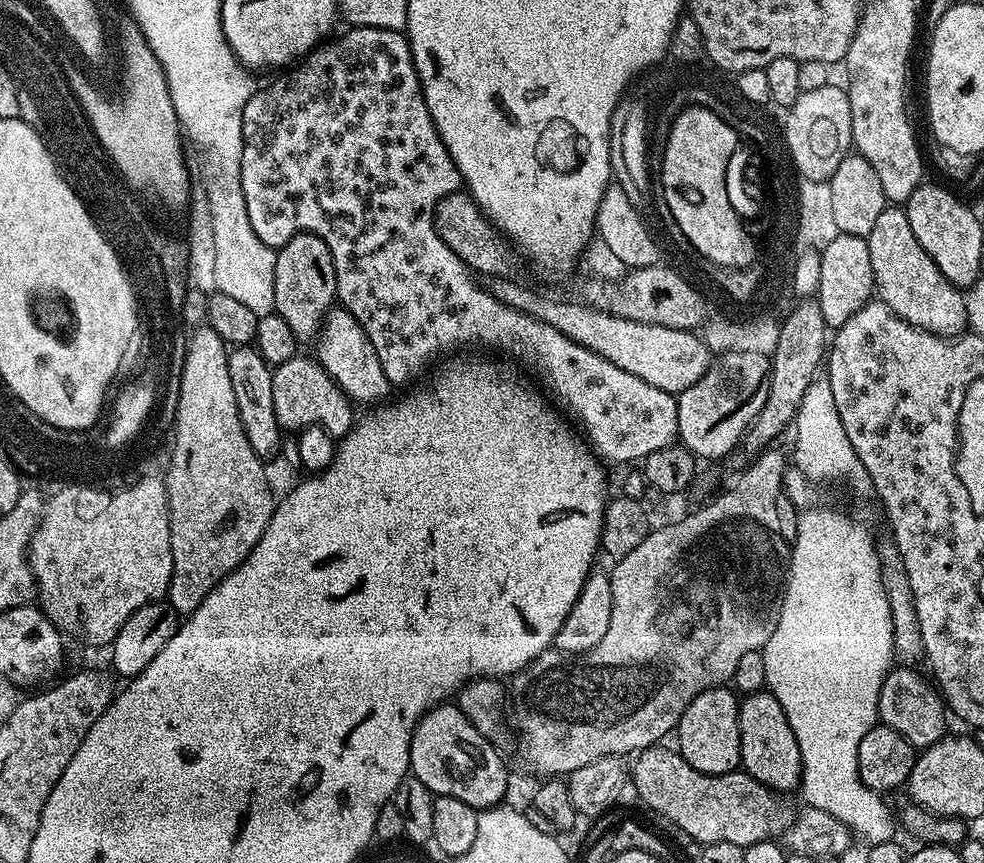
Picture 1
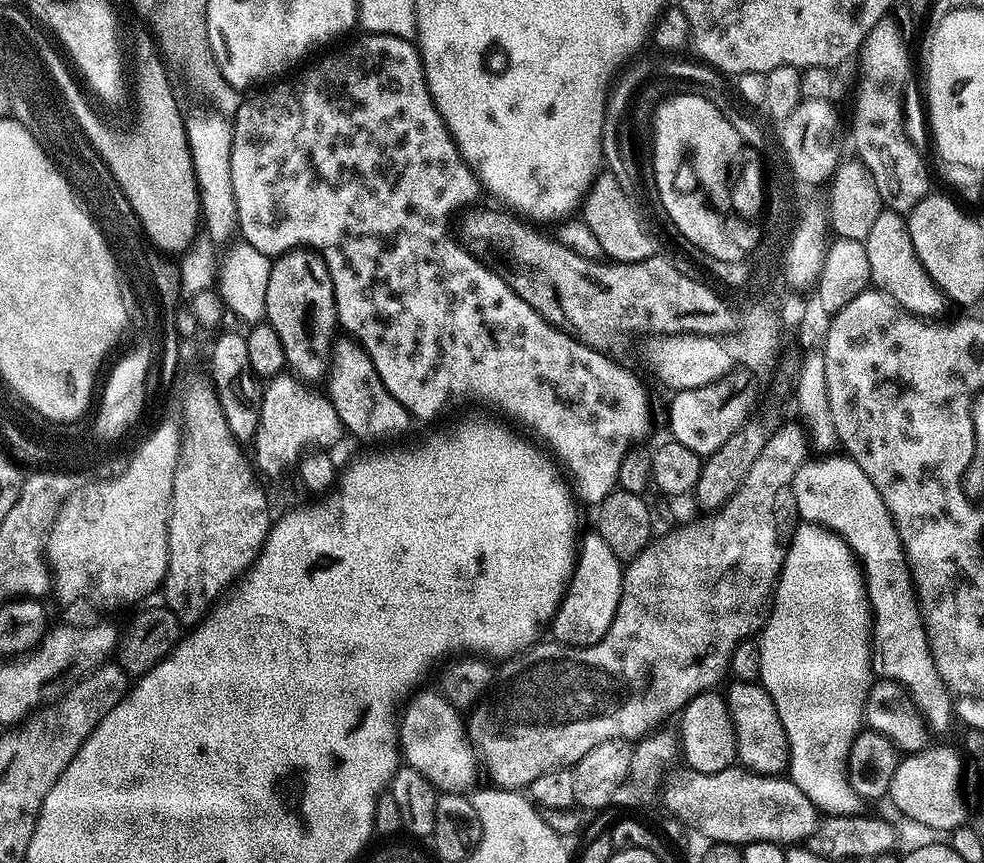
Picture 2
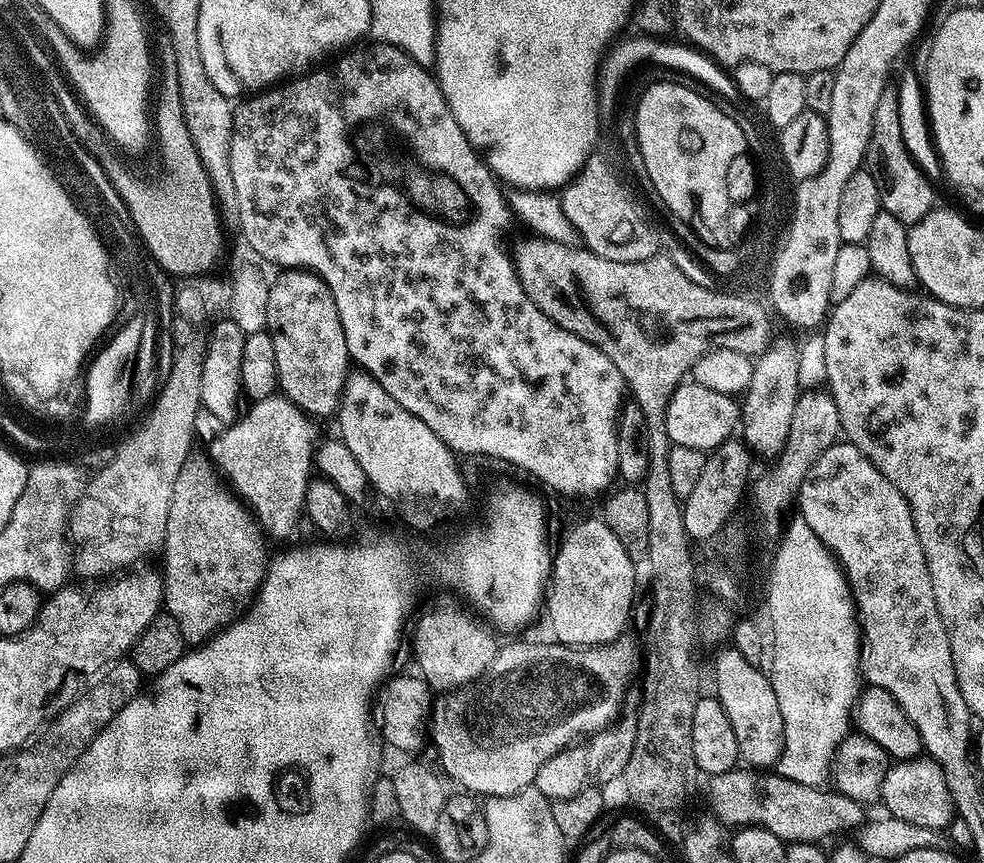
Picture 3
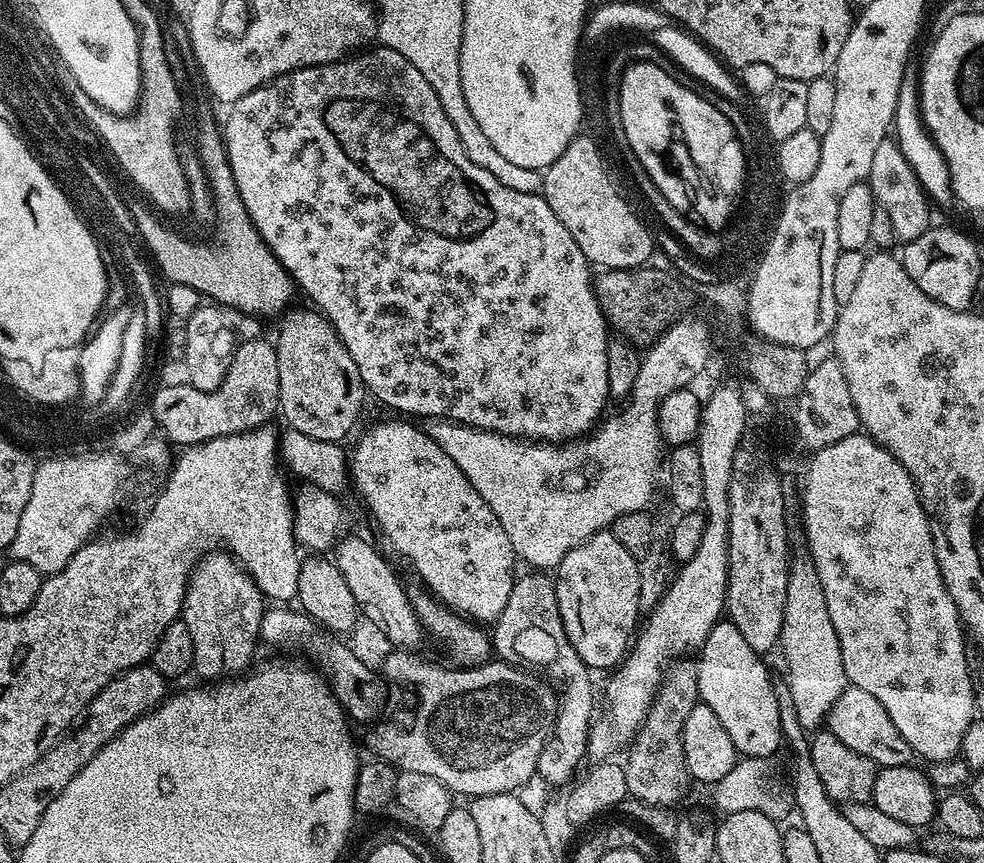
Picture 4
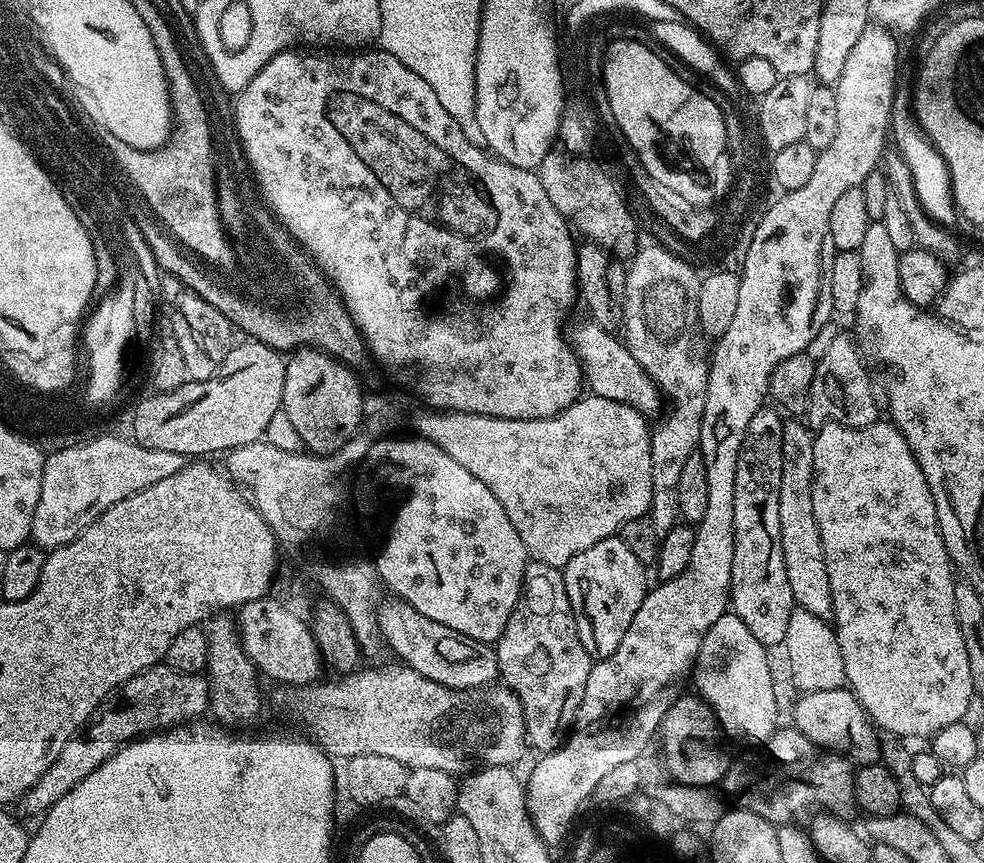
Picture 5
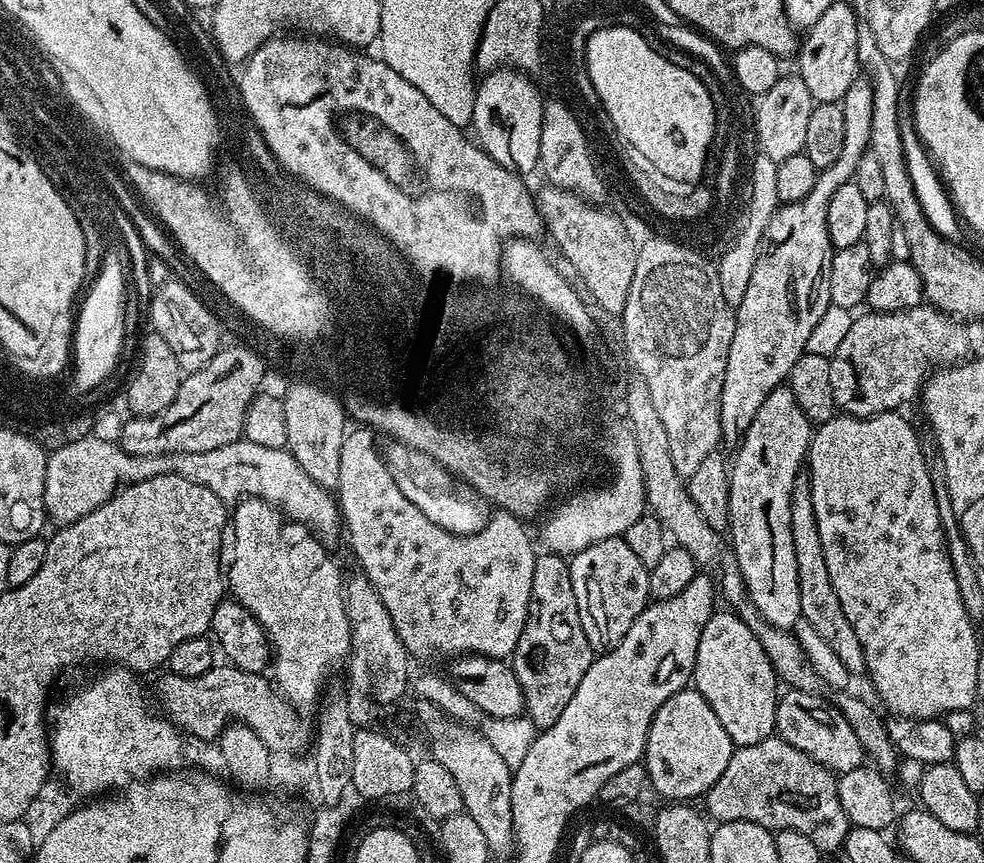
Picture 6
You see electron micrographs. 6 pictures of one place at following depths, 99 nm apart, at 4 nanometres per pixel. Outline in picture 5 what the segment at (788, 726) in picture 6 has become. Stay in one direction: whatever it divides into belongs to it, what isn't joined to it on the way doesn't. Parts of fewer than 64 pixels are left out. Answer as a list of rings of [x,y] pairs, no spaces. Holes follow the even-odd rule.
[[[847,687],[806,692],[792,705],[791,723],[803,736],[810,738],[810,742],[814,742],[817,748],[838,752],[856,762],[880,760],[881,737],[864,713],[856,695]]]

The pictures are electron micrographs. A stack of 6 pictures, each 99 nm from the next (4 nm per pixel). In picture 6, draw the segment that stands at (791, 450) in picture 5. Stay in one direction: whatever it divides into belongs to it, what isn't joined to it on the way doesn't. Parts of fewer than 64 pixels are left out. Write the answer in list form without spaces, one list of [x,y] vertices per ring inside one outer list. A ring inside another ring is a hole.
[[[807,475],[797,476],[790,504],[790,532],[794,538],[794,562],[798,562],[798,602],[802,602],[800,615],[820,637],[830,645],[830,650],[846,666],[849,677],[863,677],[868,671],[862,642],[854,634],[854,626],[846,619],[842,611],[842,602],[838,602],[838,593],[834,591],[834,582],[830,582],[830,570],[826,570],[826,554],[822,554],[822,537],[818,534],[818,518],[814,518],[812,501],[812,481]]]

